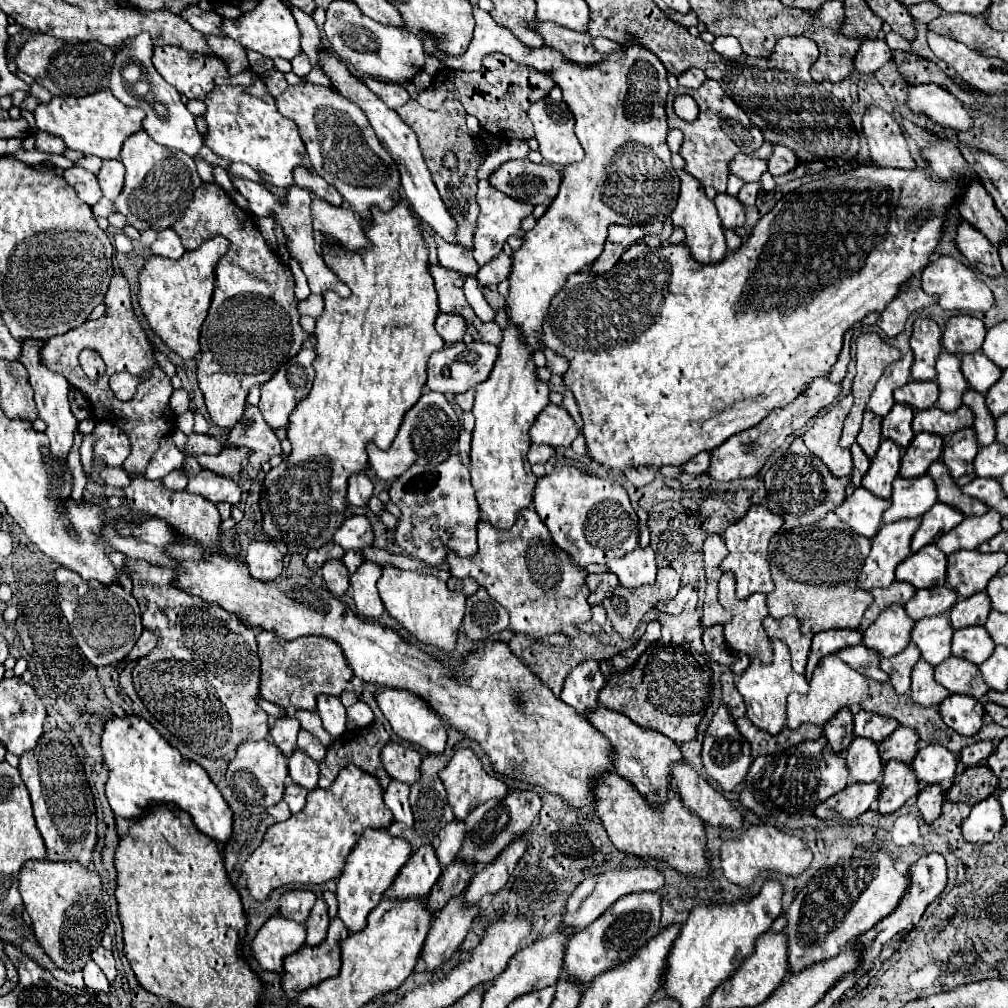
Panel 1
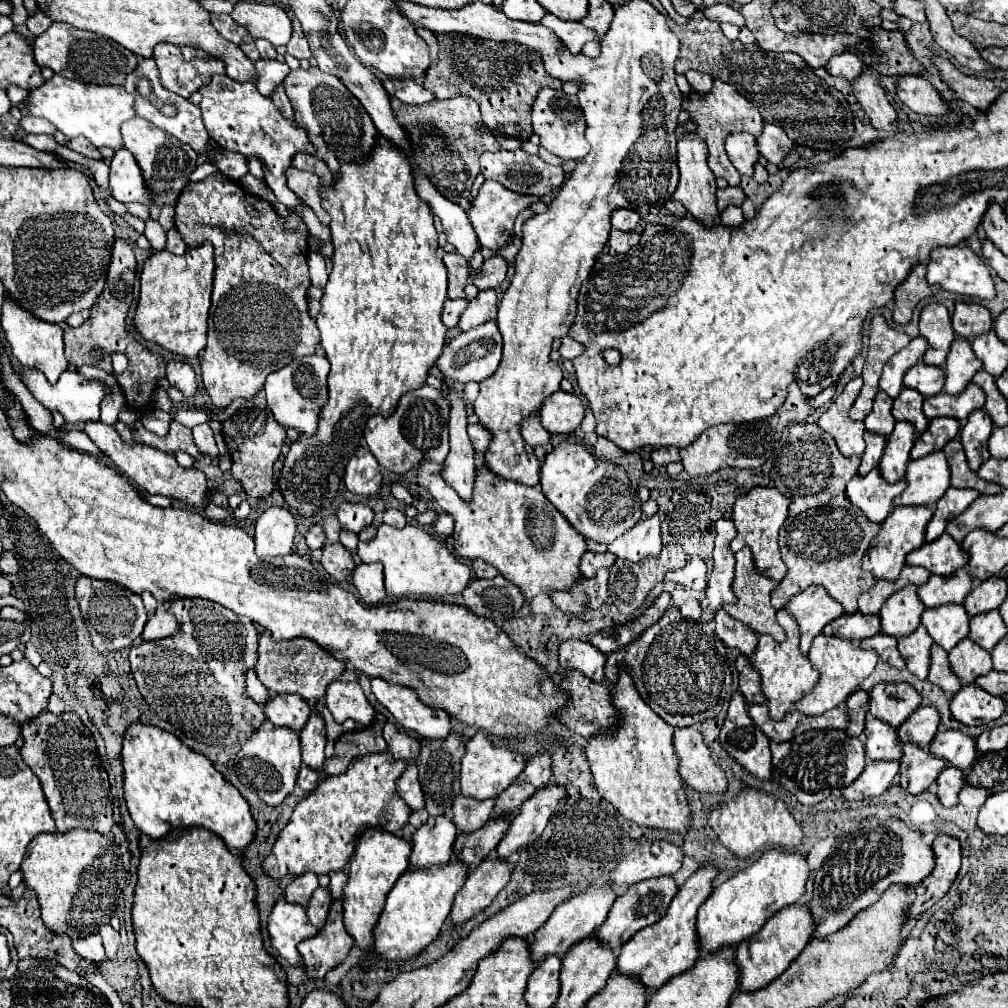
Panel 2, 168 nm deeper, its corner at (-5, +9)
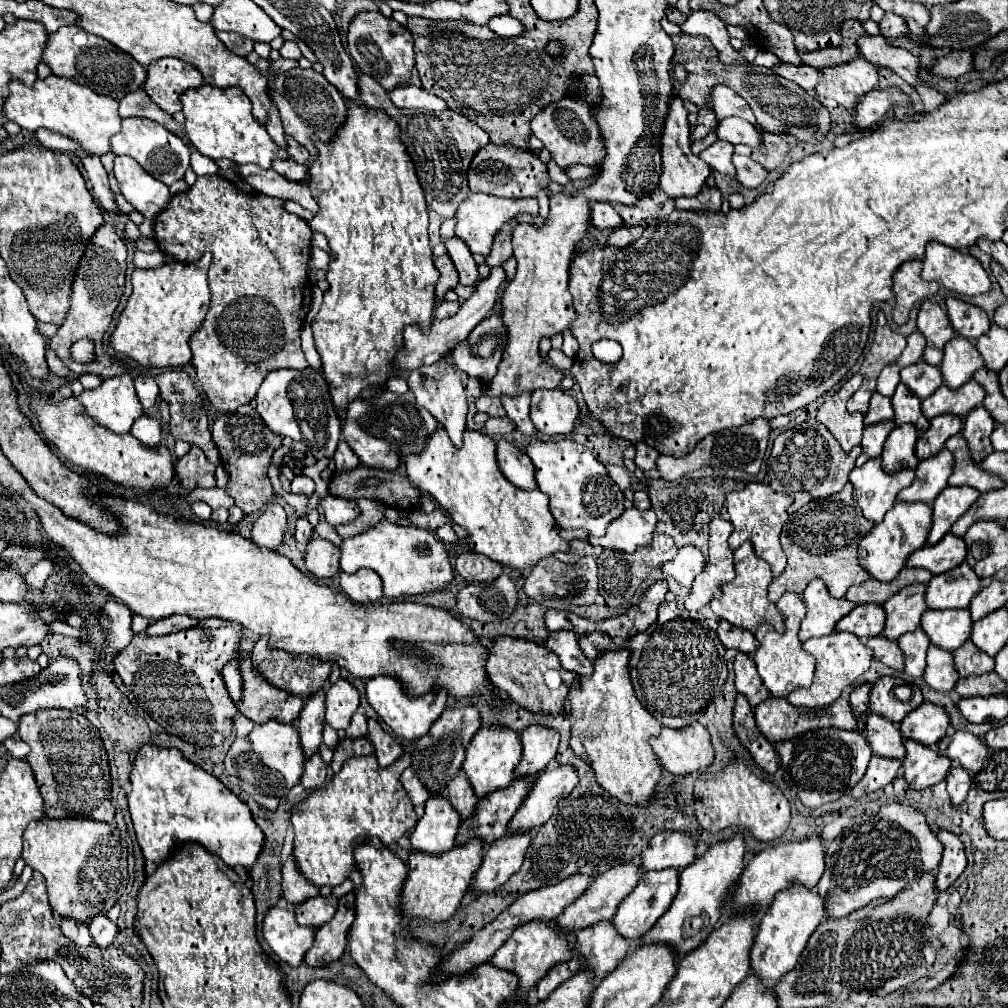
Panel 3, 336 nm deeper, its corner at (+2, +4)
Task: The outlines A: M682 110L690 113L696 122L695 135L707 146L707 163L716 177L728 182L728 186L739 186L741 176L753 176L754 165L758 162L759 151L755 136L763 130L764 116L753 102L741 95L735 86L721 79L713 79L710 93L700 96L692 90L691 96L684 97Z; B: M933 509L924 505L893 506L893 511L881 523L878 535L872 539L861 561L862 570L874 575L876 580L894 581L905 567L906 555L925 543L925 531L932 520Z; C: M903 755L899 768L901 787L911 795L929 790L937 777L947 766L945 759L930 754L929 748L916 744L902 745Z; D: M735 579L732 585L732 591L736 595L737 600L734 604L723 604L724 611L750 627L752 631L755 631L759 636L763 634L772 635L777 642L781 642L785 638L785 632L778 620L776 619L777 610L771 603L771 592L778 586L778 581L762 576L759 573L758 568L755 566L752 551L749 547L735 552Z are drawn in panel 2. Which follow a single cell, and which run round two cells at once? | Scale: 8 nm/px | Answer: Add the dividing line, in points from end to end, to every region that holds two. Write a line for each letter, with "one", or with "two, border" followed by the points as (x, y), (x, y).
A: two, border (754, 136), (747, 131), (734, 132), (723, 142), (723, 149), (727, 159), (741, 175)
B: one
C: one
D: one

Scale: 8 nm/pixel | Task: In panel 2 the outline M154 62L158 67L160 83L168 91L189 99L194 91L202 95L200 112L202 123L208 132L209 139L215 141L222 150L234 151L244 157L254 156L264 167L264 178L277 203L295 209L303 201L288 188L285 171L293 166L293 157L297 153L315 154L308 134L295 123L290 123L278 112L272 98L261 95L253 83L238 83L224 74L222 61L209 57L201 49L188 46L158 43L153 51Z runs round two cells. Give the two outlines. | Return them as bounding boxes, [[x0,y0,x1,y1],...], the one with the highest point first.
[[153,43,225,99],[199,74,315,209]]

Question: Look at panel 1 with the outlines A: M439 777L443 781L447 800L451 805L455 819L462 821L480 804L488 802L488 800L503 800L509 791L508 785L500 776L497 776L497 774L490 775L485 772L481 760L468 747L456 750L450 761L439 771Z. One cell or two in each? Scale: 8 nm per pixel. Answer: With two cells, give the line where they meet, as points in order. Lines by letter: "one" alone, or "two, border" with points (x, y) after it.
A: one

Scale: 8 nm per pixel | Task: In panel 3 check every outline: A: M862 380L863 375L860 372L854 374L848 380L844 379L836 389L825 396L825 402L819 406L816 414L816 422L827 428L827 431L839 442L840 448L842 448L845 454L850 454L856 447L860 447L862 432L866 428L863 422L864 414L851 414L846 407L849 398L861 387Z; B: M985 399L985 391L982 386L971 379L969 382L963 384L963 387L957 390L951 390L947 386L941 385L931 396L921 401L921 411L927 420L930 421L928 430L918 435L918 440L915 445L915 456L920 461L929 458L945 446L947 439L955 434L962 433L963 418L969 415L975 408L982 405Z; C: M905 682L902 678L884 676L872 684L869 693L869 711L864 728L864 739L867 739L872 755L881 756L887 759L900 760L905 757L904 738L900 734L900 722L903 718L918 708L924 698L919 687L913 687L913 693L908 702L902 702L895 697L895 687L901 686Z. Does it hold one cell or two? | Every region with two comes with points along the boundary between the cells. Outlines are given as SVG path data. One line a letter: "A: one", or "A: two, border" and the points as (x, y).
A: one
B: two, border (962, 418), (952, 414), (941, 414), (929, 420)
C: two, border (870, 713), (887, 717), (899, 723)

